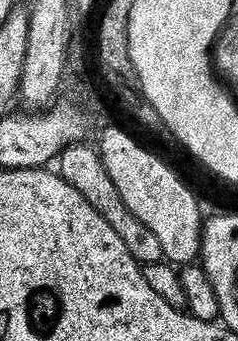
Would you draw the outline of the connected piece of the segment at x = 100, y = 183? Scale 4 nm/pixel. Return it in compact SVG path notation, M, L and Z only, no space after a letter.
M84 141L82 143L73 143L70 147L66 147L57 157L57 164L59 163L59 167L57 166L58 174L62 175L65 181L69 181L69 185L76 187L111 222L113 229L117 229L117 233L125 241L129 253L133 253L133 257L138 263L146 265L164 262L161 241L157 241L157 233L149 230L127 208L121 193L117 189L117 185L113 185L113 177L109 177L109 173L105 169L102 155L92 144L91 147L89 144L90 142Z

